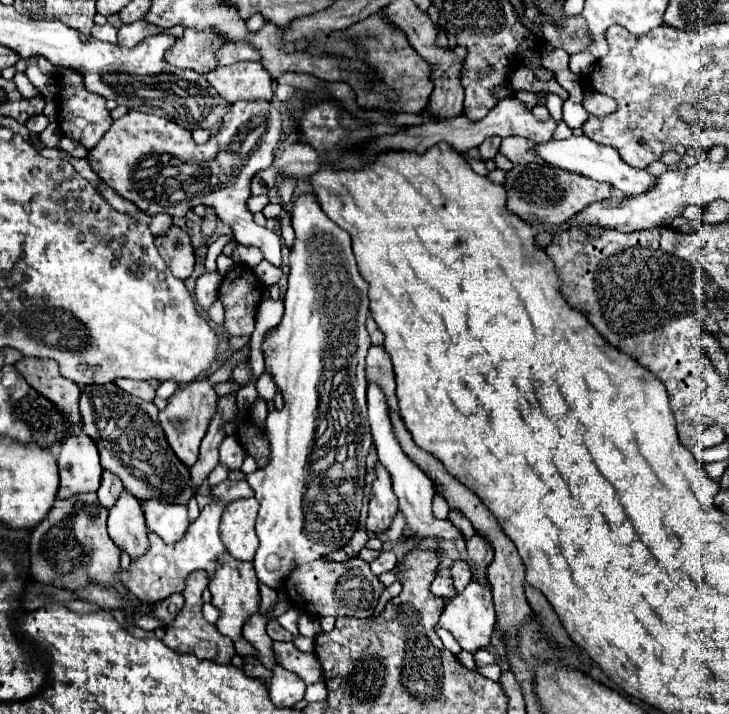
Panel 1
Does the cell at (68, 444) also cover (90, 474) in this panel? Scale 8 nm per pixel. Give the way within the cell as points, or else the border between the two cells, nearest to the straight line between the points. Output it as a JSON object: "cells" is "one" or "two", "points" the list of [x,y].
{"cells":"one","points":[[83,459]]}

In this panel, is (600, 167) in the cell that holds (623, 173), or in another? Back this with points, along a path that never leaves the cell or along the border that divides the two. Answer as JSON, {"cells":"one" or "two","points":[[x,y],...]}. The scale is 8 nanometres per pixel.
{"cells":"one","points":[[612,170]]}

